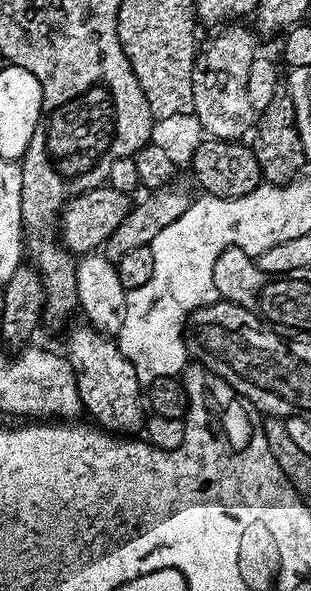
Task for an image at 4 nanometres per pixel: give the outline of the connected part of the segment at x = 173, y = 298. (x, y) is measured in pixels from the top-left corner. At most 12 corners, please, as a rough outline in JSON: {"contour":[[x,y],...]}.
{"contour":[[192,203],[149,244],[119,351],[142,385],[183,372],[187,321],[219,302],[224,207]]}

